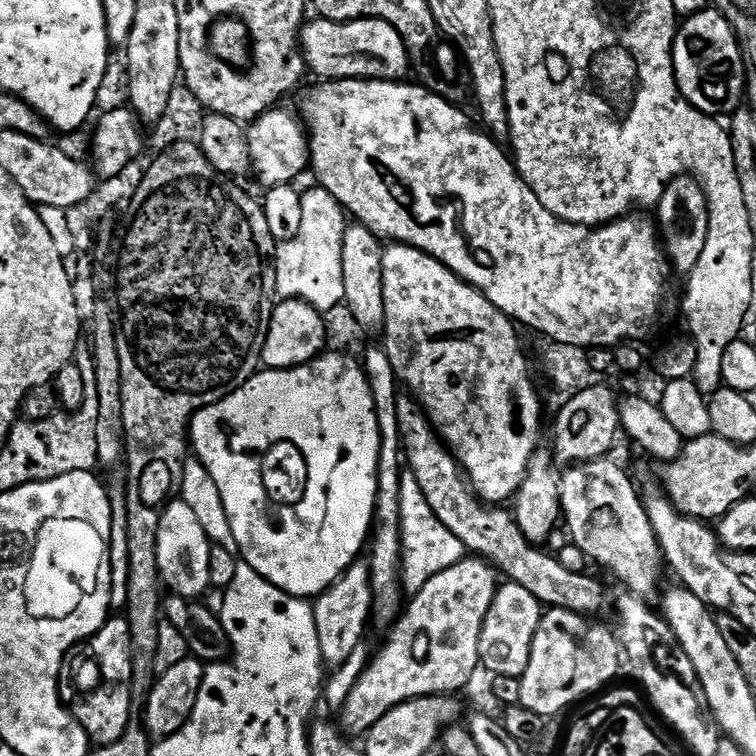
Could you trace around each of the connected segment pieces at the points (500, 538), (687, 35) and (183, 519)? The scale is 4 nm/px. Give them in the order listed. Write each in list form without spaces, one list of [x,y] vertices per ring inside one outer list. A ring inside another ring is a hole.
[[[408,394],[397,395],[396,400],[398,426],[400,427],[399,435],[404,436],[404,452],[408,455],[408,458],[406,457],[407,471],[412,472],[414,478],[418,478],[418,486],[422,486],[422,494],[426,494],[426,502],[430,502],[430,510],[434,510],[438,522],[442,522],[446,526],[446,530],[450,530],[450,534],[454,534],[454,538],[458,538],[458,542],[462,542],[469,553],[487,560],[503,575],[505,572],[508,575],[505,577],[511,583],[526,586],[526,590],[530,590],[530,594],[534,594],[534,598],[538,598],[541,605],[547,606],[549,609],[565,608],[571,612],[579,612],[589,618],[595,617],[595,612],[602,611],[604,608],[603,586],[587,571],[575,573],[566,570],[566,567],[562,566],[562,562],[557,560],[555,555],[547,556],[544,550],[530,543],[522,534],[515,515],[509,509],[507,512],[507,507],[485,504],[479,496],[473,493],[451,451],[438,439],[423,407]]]
[[[709,6],[701,12],[689,15],[677,27],[672,41],[672,69],[676,75],[676,85],[680,88],[680,95],[685,100],[689,100],[699,112],[704,112],[713,118],[719,117],[721,115],[719,112],[731,102],[732,96],[745,95],[743,66],[744,56],[740,53],[740,44],[733,36],[732,28],[726,22],[726,18],[715,6]]]
[[[176,498],[169,501],[161,514],[154,537],[161,581],[177,596],[189,600],[199,599],[207,590],[212,578],[212,541],[195,517],[194,510],[187,506],[184,500]],[[176,528],[180,528],[180,532],[176,532]],[[168,532],[172,532],[172,536],[168,536]],[[168,540],[172,540],[172,544],[168,544]]]

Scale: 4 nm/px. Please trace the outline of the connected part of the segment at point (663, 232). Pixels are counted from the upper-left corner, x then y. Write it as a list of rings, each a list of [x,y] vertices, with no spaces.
[[[681,174],[669,180],[664,186],[660,203],[654,209],[658,221],[658,232],[662,237],[664,251],[673,273],[686,278],[698,266],[702,258],[702,250],[708,237],[708,199],[700,189],[697,180],[687,174]]]

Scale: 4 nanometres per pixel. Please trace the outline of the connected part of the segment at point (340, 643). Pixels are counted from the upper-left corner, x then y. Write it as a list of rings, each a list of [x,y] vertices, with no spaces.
[[[357,562],[348,567],[345,572],[328,587],[326,598],[321,599],[313,607],[314,622],[318,626],[318,642],[322,650],[322,658],[329,669],[336,669],[354,654],[354,646],[365,639],[364,627],[368,624],[368,616],[373,615],[374,605],[370,595],[370,577],[368,565]]]

